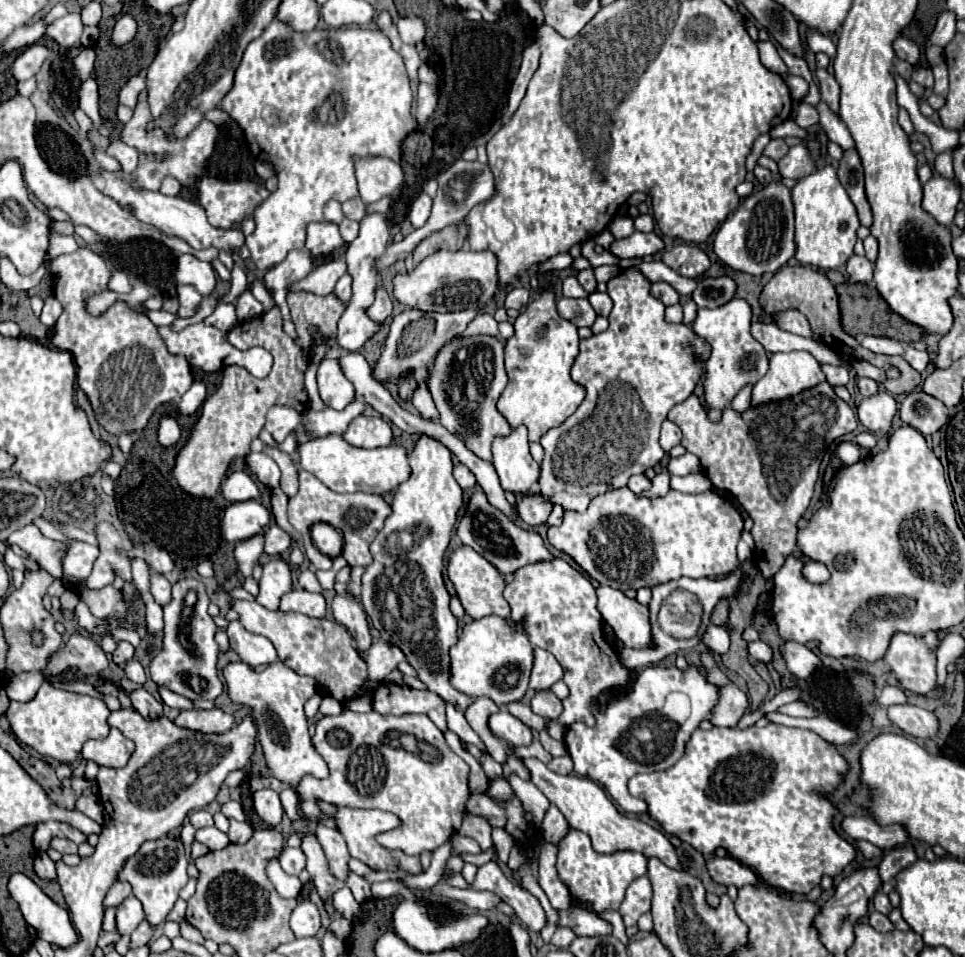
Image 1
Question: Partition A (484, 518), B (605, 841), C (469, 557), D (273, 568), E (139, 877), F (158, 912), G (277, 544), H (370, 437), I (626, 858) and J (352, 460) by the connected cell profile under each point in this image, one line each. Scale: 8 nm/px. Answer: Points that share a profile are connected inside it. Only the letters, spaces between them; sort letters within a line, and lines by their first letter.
A
B
C
D
E F
G
H
I
J

